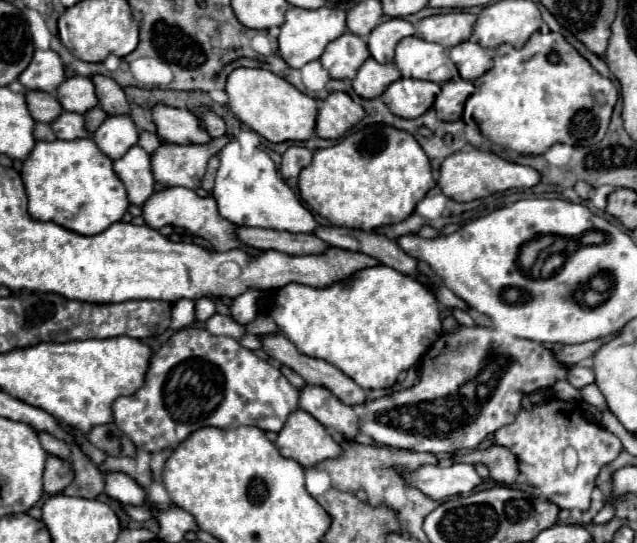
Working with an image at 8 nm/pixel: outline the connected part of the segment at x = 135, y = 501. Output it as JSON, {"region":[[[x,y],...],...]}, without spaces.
{"region":[[[107,473],[105,475],[105,493],[107,497],[119,501],[119,503],[129,503],[129,505],[143,505],[145,501],[145,489],[139,487],[129,475],[125,473]]]}

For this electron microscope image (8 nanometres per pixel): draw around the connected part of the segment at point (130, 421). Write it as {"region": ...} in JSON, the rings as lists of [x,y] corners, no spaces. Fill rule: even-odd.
{"region":[[[183,327],[175,331],[165,345],[161,345],[149,363],[149,373],[145,375],[145,385],[129,395],[119,397],[113,401],[113,423],[133,441],[137,451],[163,451],[163,449],[175,449],[185,437],[189,437],[193,431],[201,427],[219,427],[219,429],[231,429],[237,425],[255,425],[263,431],[279,431],[289,413],[297,409],[299,391],[285,381],[279,369],[269,365],[267,361],[255,357],[249,349],[239,345],[231,337],[217,337],[211,335],[207,329],[201,327]]]}

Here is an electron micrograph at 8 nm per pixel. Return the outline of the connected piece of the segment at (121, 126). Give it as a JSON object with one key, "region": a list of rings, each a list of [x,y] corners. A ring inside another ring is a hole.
{"region":[[[107,115],[93,135],[97,147],[111,159],[123,157],[139,141],[139,129],[129,115]]]}

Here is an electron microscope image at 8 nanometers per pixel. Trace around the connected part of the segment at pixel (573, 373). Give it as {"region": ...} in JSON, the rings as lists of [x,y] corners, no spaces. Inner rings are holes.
{"region":[[[567,365],[567,369],[569,369],[567,381],[569,381],[573,387],[581,389],[581,387],[585,387],[585,385],[589,385],[589,383],[595,383],[593,371],[591,371],[589,367],[583,367],[583,365]]]}

